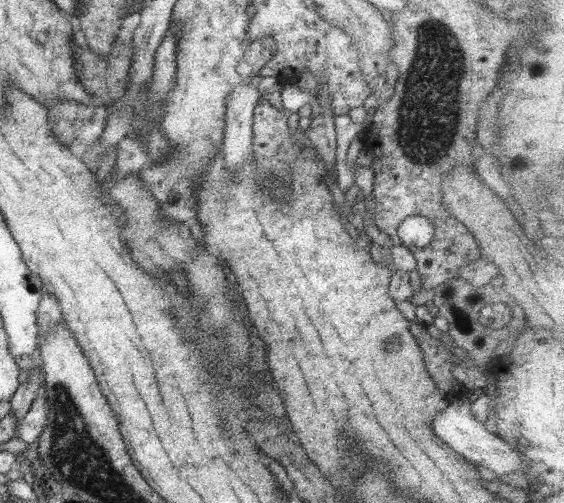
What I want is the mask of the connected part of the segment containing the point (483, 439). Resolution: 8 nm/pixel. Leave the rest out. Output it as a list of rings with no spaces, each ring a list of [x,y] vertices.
[[[466,396],[450,398],[448,408],[442,410],[442,414],[438,414],[438,418],[434,418],[434,422],[431,424],[433,433],[465,459],[468,458],[473,463],[485,466],[499,478],[516,472],[522,464],[520,455],[501,437],[500,433],[487,430],[484,423],[476,420],[470,412],[470,404],[471,401]]]

